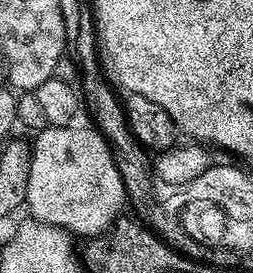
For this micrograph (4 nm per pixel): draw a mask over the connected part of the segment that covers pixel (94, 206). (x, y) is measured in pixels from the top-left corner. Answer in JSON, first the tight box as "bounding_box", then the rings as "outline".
{"bounding_box":[25,126,126,238],"outline":[[[47,126],[37,133],[28,152],[25,207],[35,221],[63,228],[75,237],[93,238],[107,232],[124,208],[126,191],[110,145],[93,127]]]}

